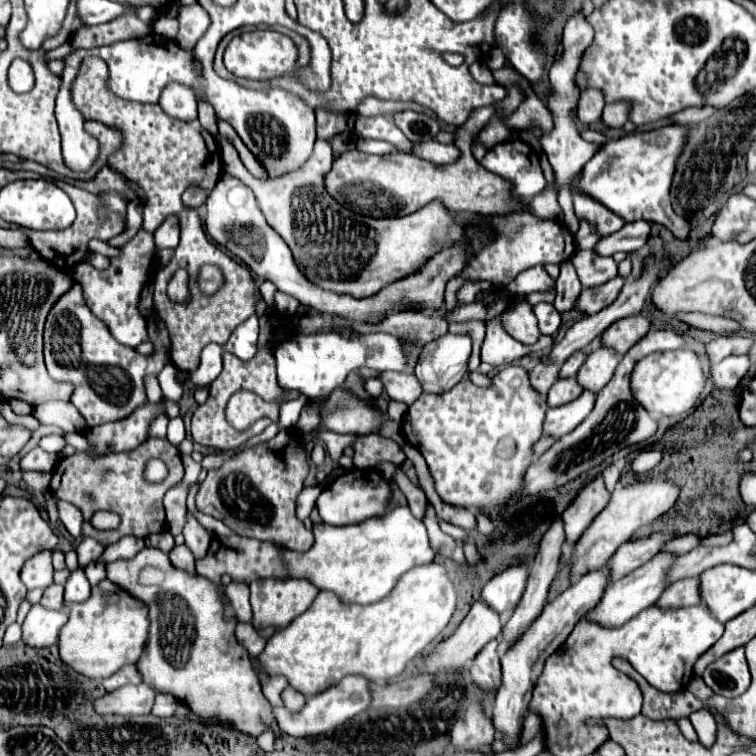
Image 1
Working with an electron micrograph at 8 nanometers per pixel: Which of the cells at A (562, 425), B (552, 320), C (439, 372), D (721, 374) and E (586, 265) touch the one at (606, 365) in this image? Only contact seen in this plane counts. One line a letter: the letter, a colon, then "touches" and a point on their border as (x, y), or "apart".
A: touches (589, 390)
B: apart
C: apart
D: apart
E: apart

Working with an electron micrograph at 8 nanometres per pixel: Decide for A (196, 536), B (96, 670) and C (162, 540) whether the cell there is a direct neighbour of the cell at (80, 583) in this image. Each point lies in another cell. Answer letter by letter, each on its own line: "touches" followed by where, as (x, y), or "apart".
A: apart
B: touches (81, 601)
C: apart

